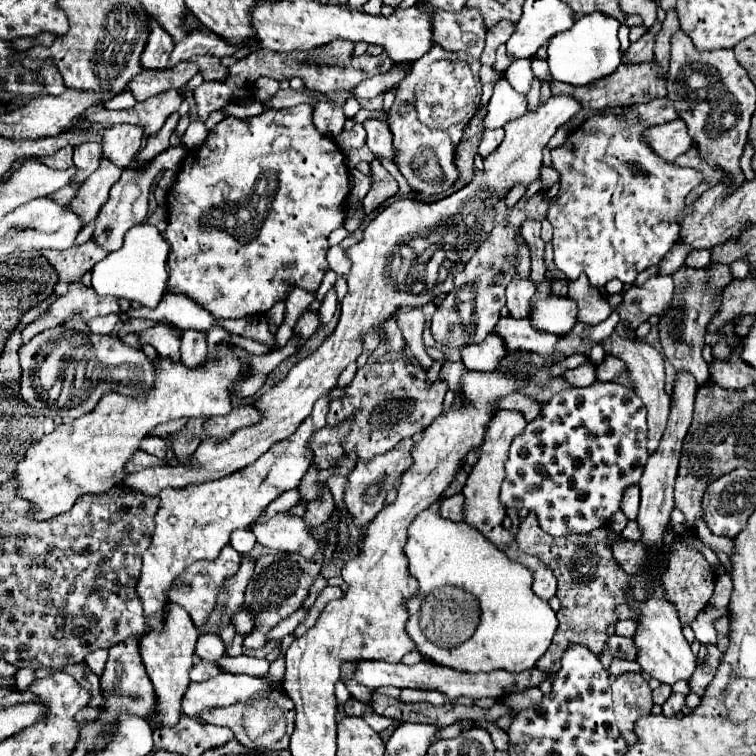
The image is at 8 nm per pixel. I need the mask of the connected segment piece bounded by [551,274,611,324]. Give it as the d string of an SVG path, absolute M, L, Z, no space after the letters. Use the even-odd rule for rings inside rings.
M581 274L577 280L563 280L563 278L553 278L551 282L563 282L569 288L569 300L577 302L579 314L577 320L585 324L599 324L611 314L611 306L603 298L603 294L589 286L585 274Z

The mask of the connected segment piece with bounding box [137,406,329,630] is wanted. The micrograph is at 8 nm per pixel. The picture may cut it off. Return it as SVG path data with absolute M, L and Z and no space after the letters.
M315 406L313 414L297 428L297 434L275 442L261 458L233 474L193 484L183 490L165 488L159 492L161 506L155 516L157 526L149 550L143 554L141 582L137 584L139 598L143 600L147 630L163 630L169 606L167 590L171 588L171 582L187 570L187 566L197 560L215 560L219 552L231 542L231 532L249 528L249 524L259 518L275 498L299 486L305 470L311 464L309 440L319 428L325 426L327 410L327 406Z

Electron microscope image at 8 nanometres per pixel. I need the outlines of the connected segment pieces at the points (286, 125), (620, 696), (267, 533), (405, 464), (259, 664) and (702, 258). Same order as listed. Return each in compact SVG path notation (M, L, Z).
M299 104L295 108L283 110L265 110L259 116L251 116L245 120L227 116L215 128L213 134L203 142L199 148L191 148L183 160L175 186L167 194L167 212L169 212L169 226L165 230L165 240L169 242L169 292L181 292L191 296L197 304L209 310L215 318L243 318L247 314L263 314L267 312L277 300L285 300L291 288L299 286L307 292L315 292L329 268L325 254L327 254L327 236L343 226L343 202L349 194L349 168L345 164L345 156L339 146L325 134L321 134L313 124L313 106Z
M635 672L615 676L613 684L613 712L617 726L625 742L635 742L633 722L645 714L651 714L653 708L653 690L649 682Z
M289 512L279 514L265 524L253 526L253 532L259 544L283 552L303 554L307 560L319 550L319 540L313 536L311 526Z
M403 438L393 450L373 458L373 462L369 462L369 464L361 462L353 468L353 472L349 474L349 486L345 490L345 504L347 504L349 514L355 518L355 524L359 524L359 526L369 524L377 516L377 512L383 508L389 486L395 486L395 482L401 480L401 476L411 468L413 446L415 446L413 438Z
M223 656L221 660L221 668L225 670L225 672L235 672L235 674L239 674L239 672L245 672L245 674L249 674L249 676L261 676L261 674L267 674L269 672L269 660L265 660L265 658L255 658L255 656L237 656L237 658L231 658L231 656Z
M712 249L692 251L685 260L685 265L695 269L704 269L711 262Z

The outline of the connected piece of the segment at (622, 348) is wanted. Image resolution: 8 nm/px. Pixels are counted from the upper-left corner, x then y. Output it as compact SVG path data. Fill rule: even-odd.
M611 334L607 340L603 340L603 346L605 346L605 352L613 352L615 356L619 356L621 360L627 362L627 372L629 372L631 380L635 382L633 388L647 408L649 452L653 452L659 446L659 440L661 440L661 434L665 430L665 422L667 422L667 416L669 416L669 394L663 390L663 380L665 380L663 356L645 342L639 342L639 340L629 342L625 338L617 338L617 334Z

